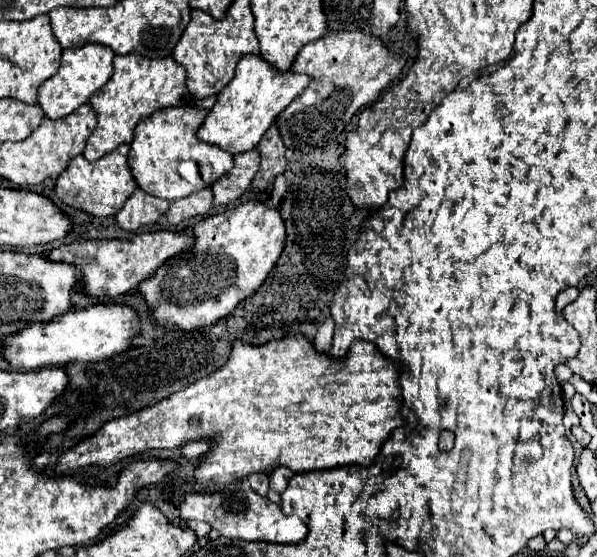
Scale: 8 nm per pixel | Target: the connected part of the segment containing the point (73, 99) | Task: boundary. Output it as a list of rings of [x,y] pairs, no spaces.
[[[88,44],[82,48],[64,50],[58,72],[52,78],[48,78],[38,90],[38,104],[42,106],[44,114],[48,118],[64,118],[72,114],[80,104],[88,102],[90,96],[96,94],[96,90],[100,90],[100,86],[104,86],[112,76],[114,72],[112,60],[114,60],[114,52],[108,50],[108,46],[100,46],[100,44]]]

